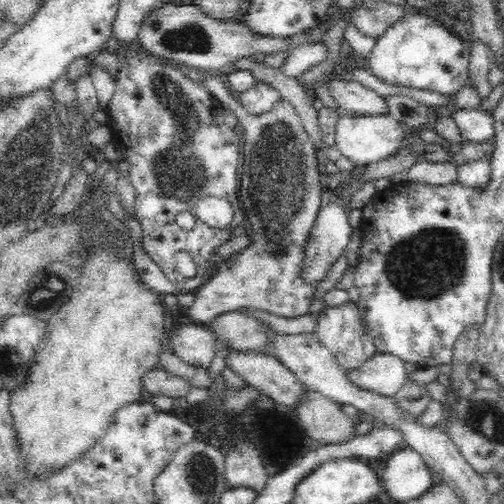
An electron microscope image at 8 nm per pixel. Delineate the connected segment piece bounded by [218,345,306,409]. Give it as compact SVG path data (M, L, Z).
M218 345L218 350L226 352L226 368L234 371L244 382L254 386L263 392L266 397L272 398L275 402L295 409L304 394L304 385L298 381L296 376L284 365L265 352L255 352L254 350L235 350Z

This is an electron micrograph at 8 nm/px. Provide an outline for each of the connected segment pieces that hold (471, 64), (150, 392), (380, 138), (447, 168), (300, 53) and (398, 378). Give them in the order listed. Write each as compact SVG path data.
M477 39L468 42L469 61L467 64L467 77L464 86L470 86L478 98L488 98L492 92L492 83L488 81L489 56L488 47Z
M156 368L142 374L140 387L142 392L151 399L154 396L166 396L173 399L186 397L191 388L190 383L184 381L183 378L172 377Z
M344 113L337 121L334 147L356 168L380 162L382 159L392 156L408 134L408 129L390 115L355 116L351 113Z
M421 160L406 171L408 181L420 181L430 185L449 185L457 180L457 165L450 161Z
M323 40L313 42L302 42L289 52L286 62L282 64L280 71L297 79L302 76L308 68L318 65L327 58L327 48Z
M379 353L358 369L346 371L352 385L372 394L392 398L406 382L404 362L392 354Z

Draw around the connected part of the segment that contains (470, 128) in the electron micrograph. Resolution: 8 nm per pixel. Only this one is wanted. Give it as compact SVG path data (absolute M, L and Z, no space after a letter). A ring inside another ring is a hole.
M480 108L458 109L453 112L452 118L457 122L464 139L476 144L495 142L497 130L492 116Z

